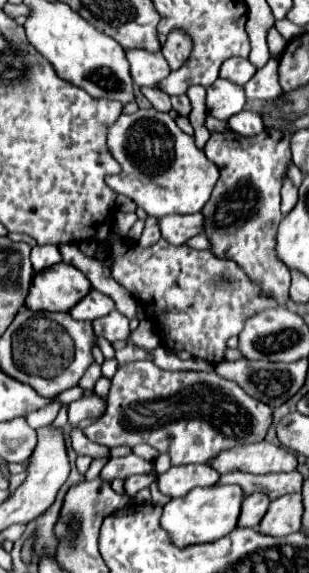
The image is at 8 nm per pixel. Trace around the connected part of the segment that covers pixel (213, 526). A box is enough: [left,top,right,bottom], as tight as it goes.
[161,486,243,546]

